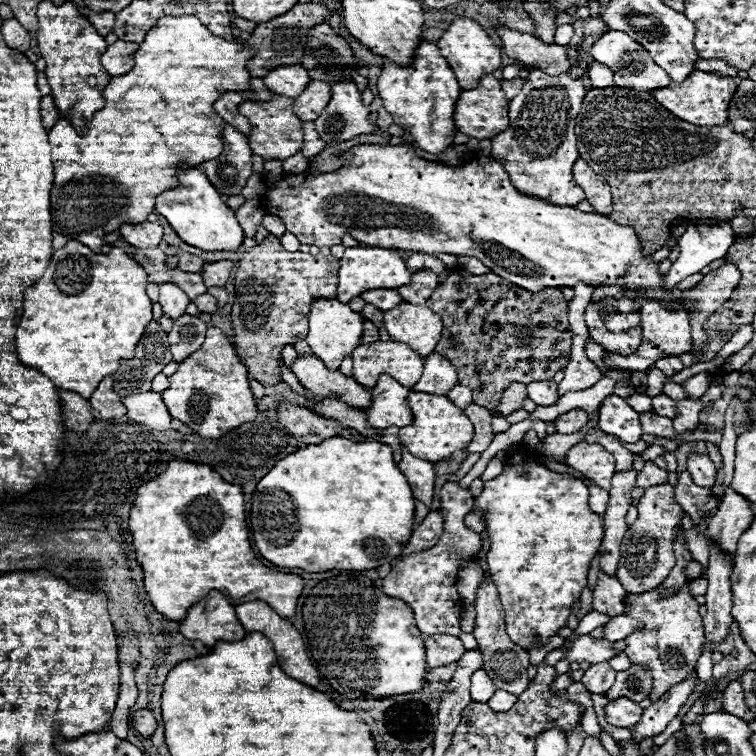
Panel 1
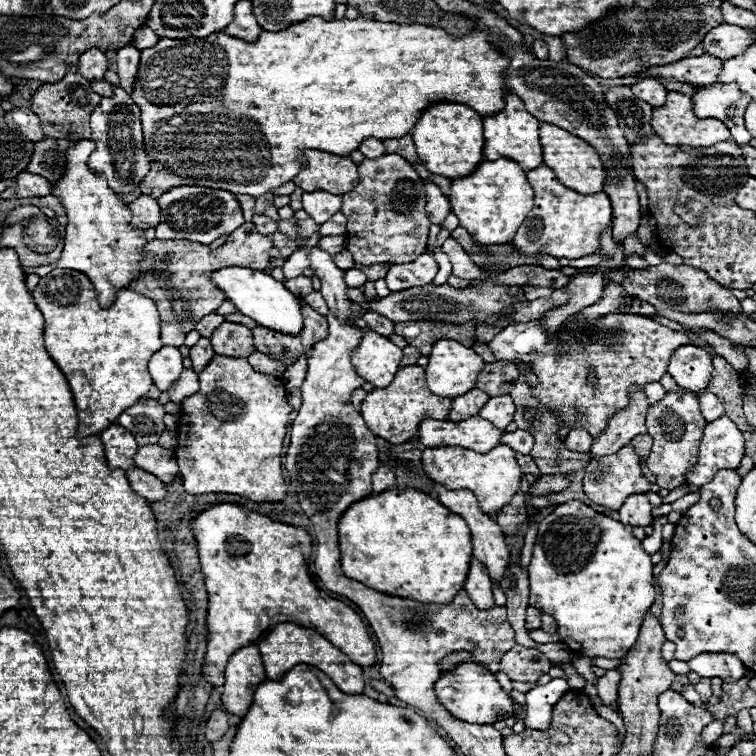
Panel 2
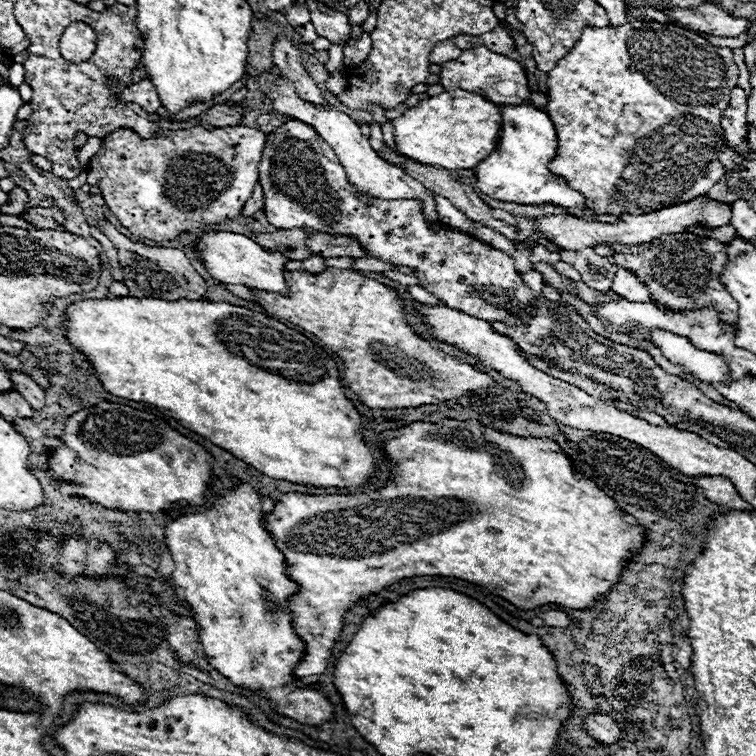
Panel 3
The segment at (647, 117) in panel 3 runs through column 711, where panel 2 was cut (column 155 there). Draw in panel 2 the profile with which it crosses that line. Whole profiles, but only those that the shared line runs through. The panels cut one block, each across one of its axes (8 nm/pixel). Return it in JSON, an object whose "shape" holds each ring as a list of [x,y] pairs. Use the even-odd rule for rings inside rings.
{"shape":[[[312,16],[300,24],[292,24],[286,30],[280,32],[268,32],[262,30],[256,42],[244,42],[240,38],[228,36],[224,32],[214,32],[206,38],[184,38],[184,40],[172,40],[172,38],[160,38],[156,46],[142,50],[140,54],[140,66],[138,76],[132,86],[132,100],[142,108],[142,132],[144,132],[144,148],[150,156],[150,172],[144,176],[140,186],[148,188],[160,188],[170,190],[176,186],[206,186],[206,188],[220,188],[228,190],[232,194],[248,194],[248,196],[264,196],[266,192],[290,182],[300,170],[302,170],[302,154],[308,148],[332,152],[338,156],[348,156],[352,150],[360,146],[360,140],[366,140],[368,136],[386,140],[386,138],[400,138],[408,134],[422,110],[434,102],[462,102],[476,110],[480,116],[488,116],[494,112],[500,112],[504,108],[504,60],[486,40],[484,32],[470,32],[468,36],[454,38],[448,36],[442,28],[428,28],[420,24],[412,26],[400,26],[392,22],[374,22],[366,18],[354,18],[354,20],[322,20],[318,16]],[[180,120],[224,120],[224,122],[180,122]]]}

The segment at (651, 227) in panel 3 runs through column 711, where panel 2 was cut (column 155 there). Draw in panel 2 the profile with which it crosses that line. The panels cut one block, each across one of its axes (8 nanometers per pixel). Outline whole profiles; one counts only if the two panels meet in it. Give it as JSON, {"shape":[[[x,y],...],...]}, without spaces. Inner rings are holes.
{"shape":[[[142,194],[140,198],[136,198],[128,206],[132,210],[132,226],[134,228],[148,230],[148,228],[154,228],[160,222],[160,212],[158,212],[156,198]]]}

